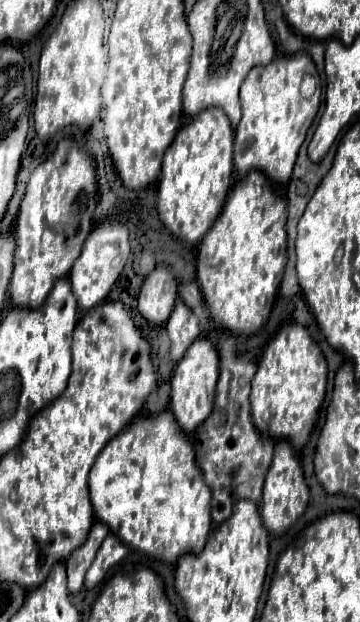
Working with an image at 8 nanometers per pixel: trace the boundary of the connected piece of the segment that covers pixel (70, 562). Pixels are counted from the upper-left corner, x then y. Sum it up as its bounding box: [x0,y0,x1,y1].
[66,522,108,594]

